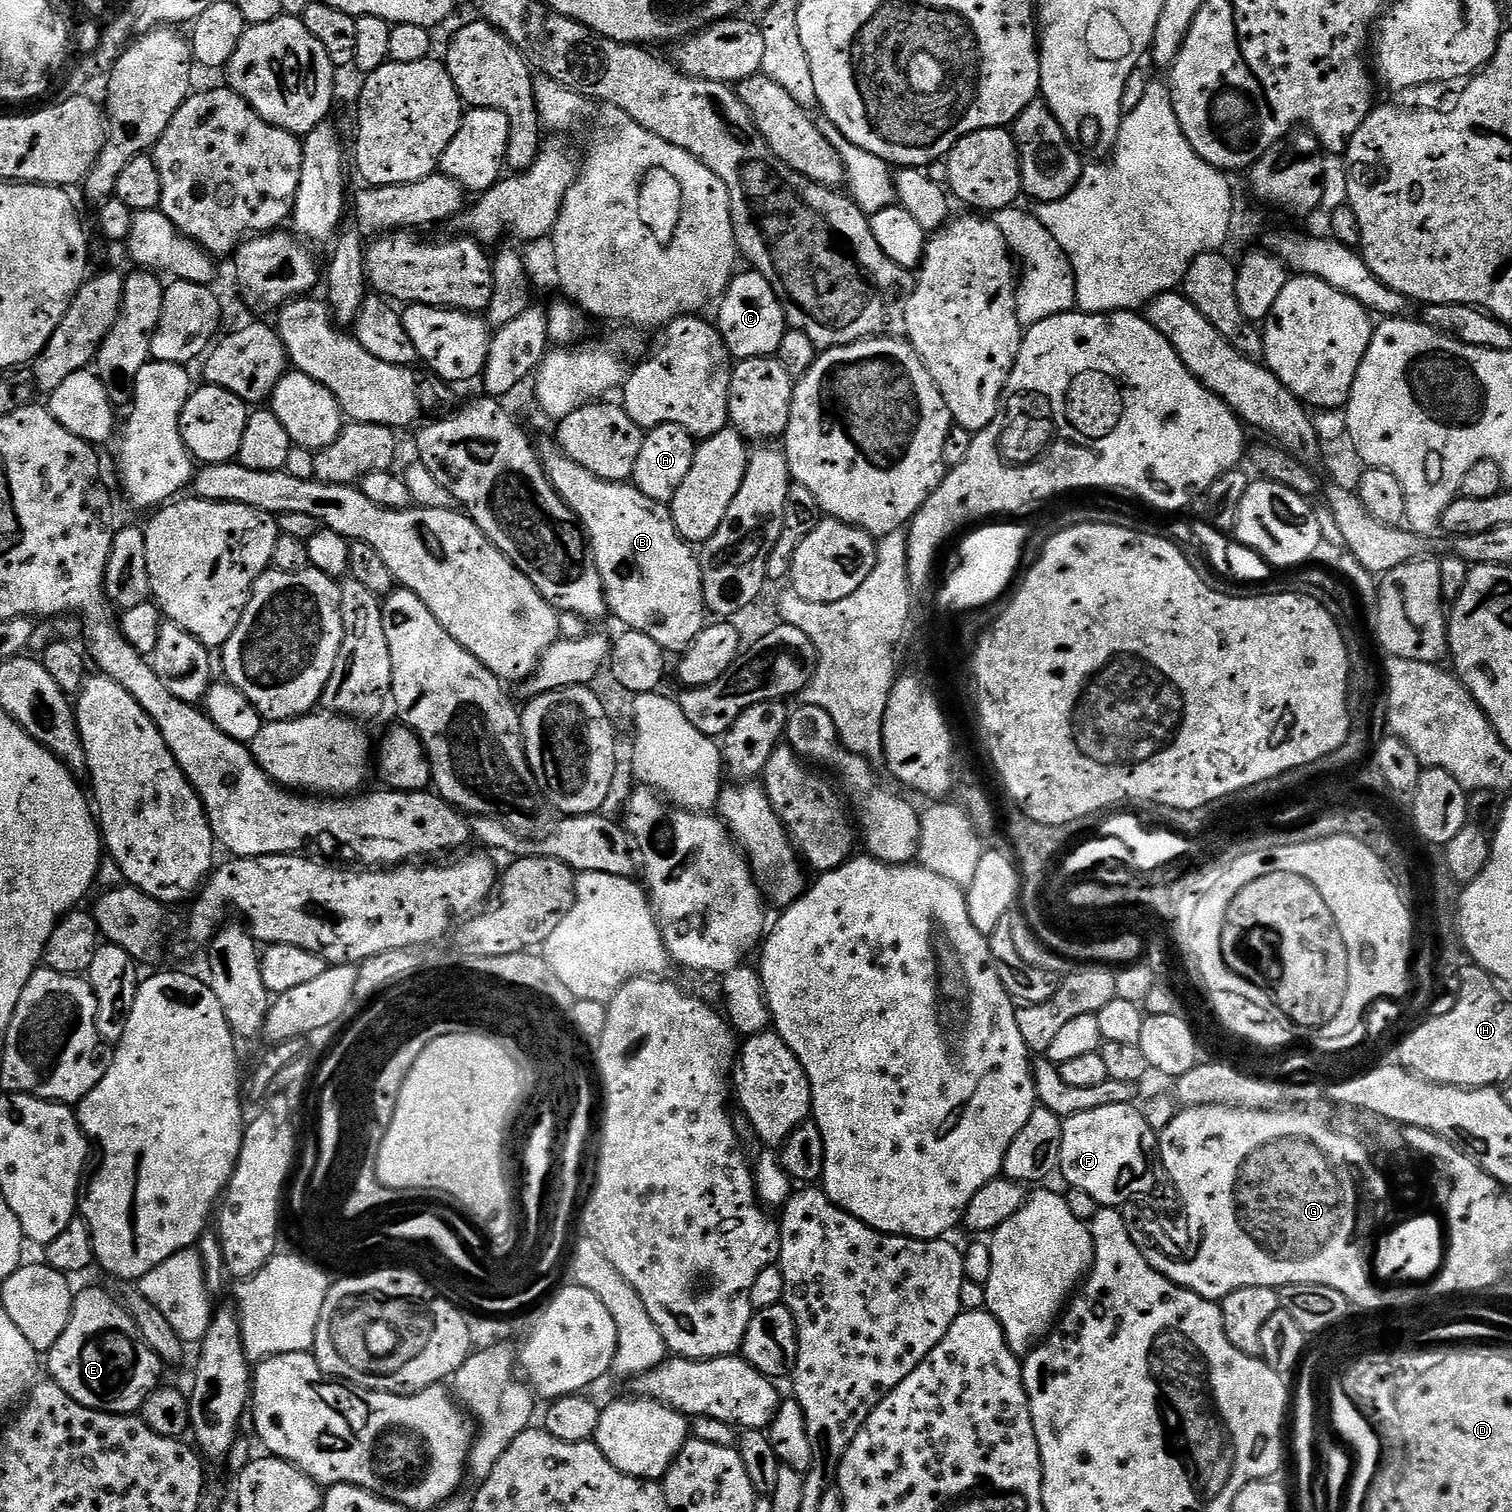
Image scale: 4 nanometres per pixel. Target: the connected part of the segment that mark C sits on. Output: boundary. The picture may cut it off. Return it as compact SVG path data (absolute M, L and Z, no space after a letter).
M755 270L733 275L727 290L718 301L720 320L718 327L729 356L737 361L763 356L775 357L786 331L784 311L766 278Z

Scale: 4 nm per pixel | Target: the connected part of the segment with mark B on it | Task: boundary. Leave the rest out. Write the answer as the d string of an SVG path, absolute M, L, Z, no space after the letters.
M555 439L539 441L538 451L548 481L582 525L582 531L590 545L590 555L596 561L598 574L604 583L604 597L609 613L613 617L616 615L624 623L625 629L650 634L650 638L654 638L654 642L658 642L665 653L684 653L706 627L706 609L700 557L697 549L678 534L671 507L654 502L654 498L646 498L646 494L642 494L631 483L615 484L590 474L590 470L578 466L578 462L570 459Z

